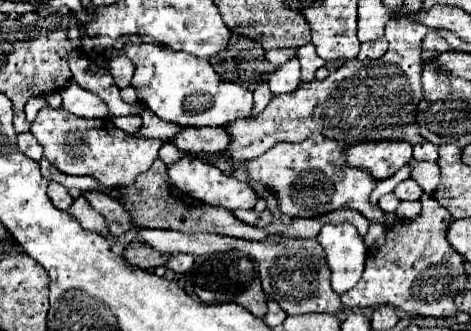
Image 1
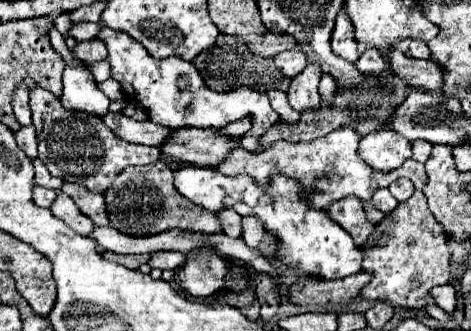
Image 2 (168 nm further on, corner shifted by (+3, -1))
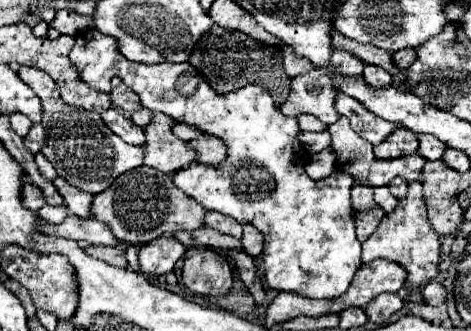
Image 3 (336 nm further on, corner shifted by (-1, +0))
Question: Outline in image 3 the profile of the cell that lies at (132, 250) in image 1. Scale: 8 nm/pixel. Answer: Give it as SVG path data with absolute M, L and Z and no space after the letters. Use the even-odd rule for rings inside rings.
M87 246L85 252L97 260L103 260L111 266L117 266L117 268L127 268L127 260L125 260L125 254L123 250L119 252L115 246Z

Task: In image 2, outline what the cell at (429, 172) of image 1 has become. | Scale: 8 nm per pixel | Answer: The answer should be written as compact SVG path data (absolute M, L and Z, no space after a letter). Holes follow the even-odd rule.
M337 129L323 137L317 137L315 141L309 141L309 143L291 143L291 141L279 139L273 145L269 145L265 151L259 151L259 153L251 153L247 149L237 147L217 169L223 175L247 173L263 189L271 183L273 171L279 171L285 177L291 177L291 179L299 181L299 185L303 185L301 197L313 209L327 209L329 205L333 205L339 199L357 197L363 203L363 209L365 209L369 221L373 225L377 225L385 217L385 213L381 213L373 205L373 201L371 201L373 193L379 187L389 187L399 177L411 179L417 185L417 191L423 191L423 187L427 185L427 173L425 173L425 165L415 159L407 159L395 171L377 173L377 171L369 169L369 165L365 161L361 161L361 157L357 155L357 145L359 145L359 137L357 137L357 133L353 133L353 129Z

